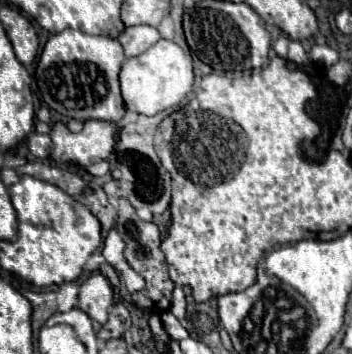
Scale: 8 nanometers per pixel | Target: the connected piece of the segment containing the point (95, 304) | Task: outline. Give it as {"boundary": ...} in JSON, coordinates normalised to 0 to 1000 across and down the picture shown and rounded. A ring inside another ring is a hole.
{"boundary":[[[287,768],[253,774],[224,802],[224,870],[247,881],[253,898],[293,915],[304,904],[315,864],[321,864],[321,814],[310,791]]]}

